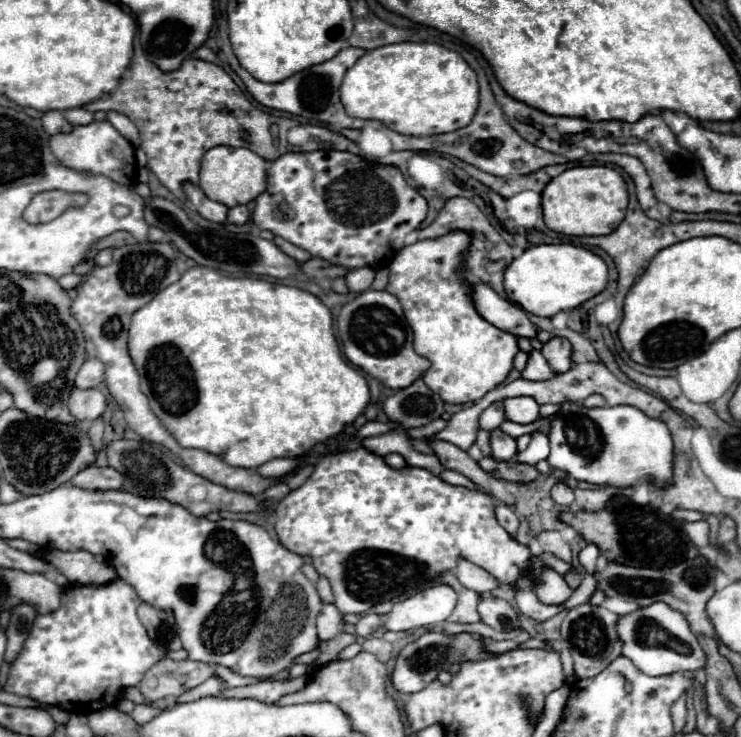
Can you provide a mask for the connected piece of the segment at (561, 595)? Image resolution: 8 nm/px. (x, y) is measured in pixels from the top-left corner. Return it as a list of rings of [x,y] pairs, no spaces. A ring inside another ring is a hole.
[[[546,567],[542,569],[538,581],[534,581],[534,593],[544,605],[558,605],[558,603],[564,603],[572,595],[572,589],[566,585],[560,573]]]

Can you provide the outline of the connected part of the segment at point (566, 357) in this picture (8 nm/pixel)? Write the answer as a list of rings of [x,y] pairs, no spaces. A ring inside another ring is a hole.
[[[554,337],[550,339],[544,349],[542,349],[542,355],[546,357],[548,365],[552,367],[554,373],[564,373],[568,369],[572,369],[574,361],[572,361],[572,345],[568,339],[560,339],[560,337]]]

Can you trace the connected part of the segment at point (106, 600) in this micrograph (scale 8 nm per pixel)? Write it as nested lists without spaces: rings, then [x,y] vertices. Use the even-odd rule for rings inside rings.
[[[116,579],[100,587],[94,585],[76,585],[76,589],[68,587],[62,593],[62,601],[64,603],[60,605],[58,611],[38,615],[34,619],[32,631],[26,639],[26,649],[22,649],[20,655],[12,661],[6,691],[82,715],[114,707],[120,701],[120,693],[128,687],[138,685],[144,673],[160,659],[156,645],[150,641],[148,633],[144,631],[144,625],[136,617],[140,599],[126,581]],[[16,683],[24,683],[24,687],[16,691]]]

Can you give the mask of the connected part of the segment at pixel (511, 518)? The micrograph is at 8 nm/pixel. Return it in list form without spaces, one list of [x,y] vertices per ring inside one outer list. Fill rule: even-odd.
[[[500,503],[500,505],[496,507],[496,519],[498,519],[498,523],[500,523],[512,537],[516,535],[516,529],[518,529],[518,517],[514,515],[512,507]]]

